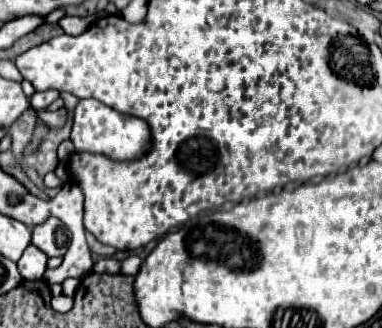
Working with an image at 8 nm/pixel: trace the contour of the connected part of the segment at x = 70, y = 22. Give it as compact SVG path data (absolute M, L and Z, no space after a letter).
M61 17L59 25L63 27L63 31L67 35L81 35L91 23L95 21L95 17Z

